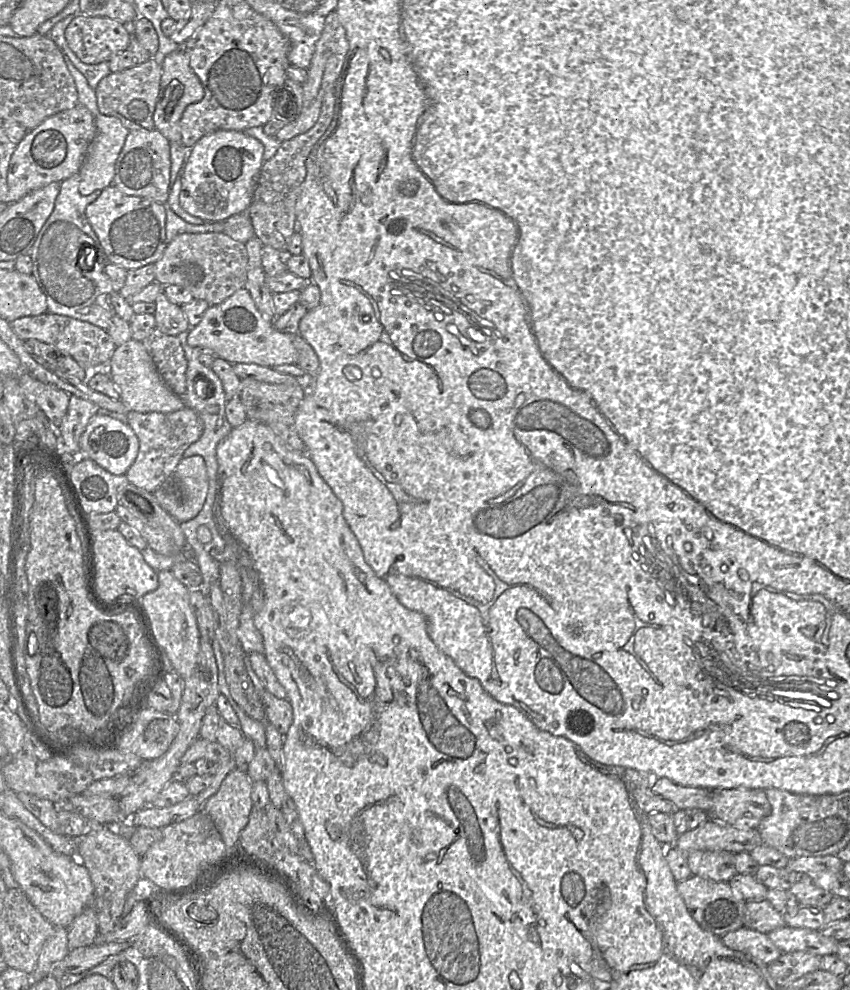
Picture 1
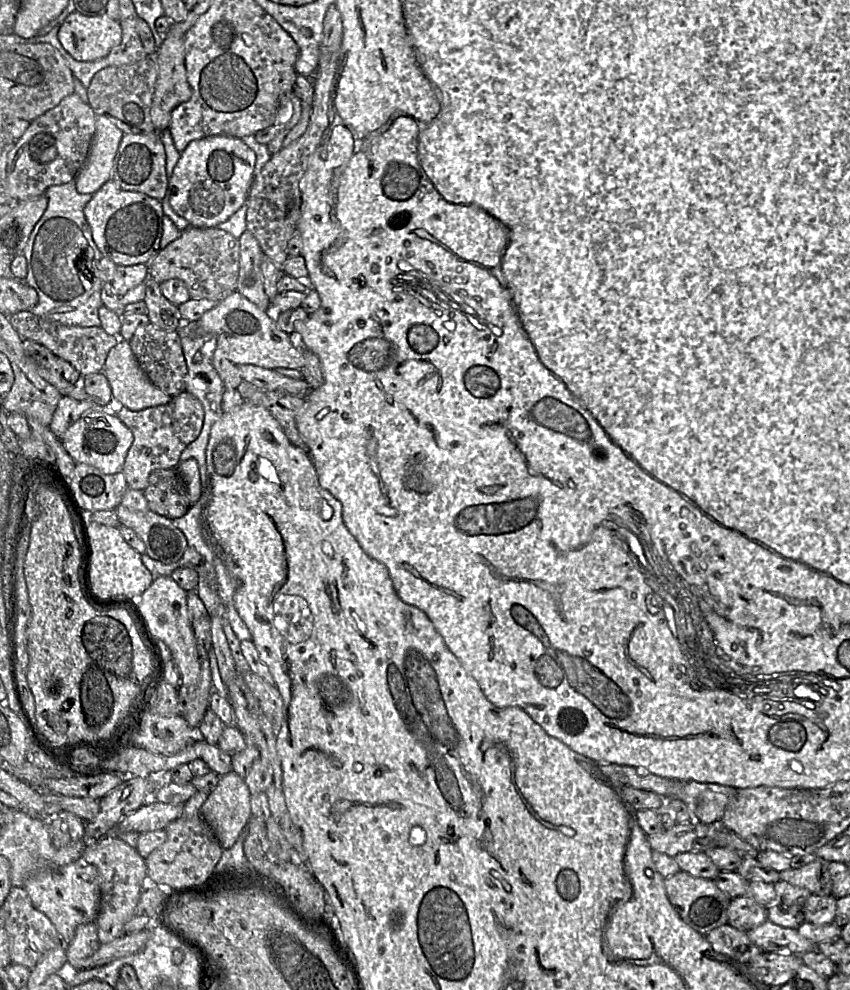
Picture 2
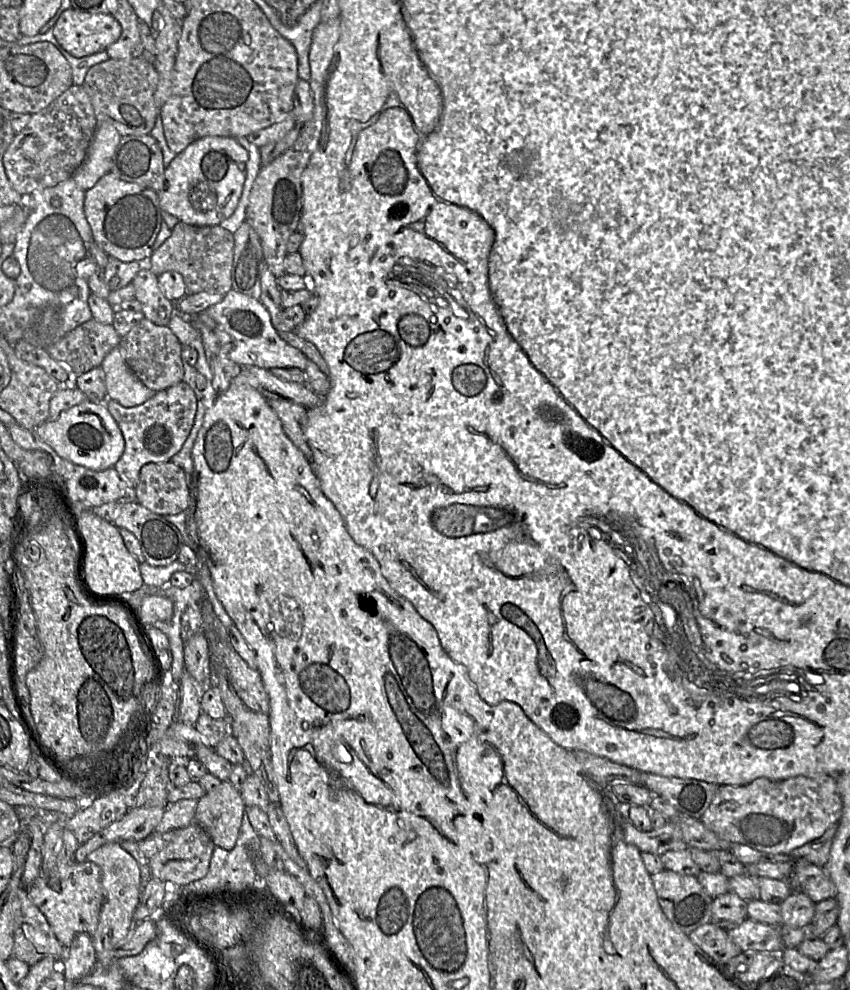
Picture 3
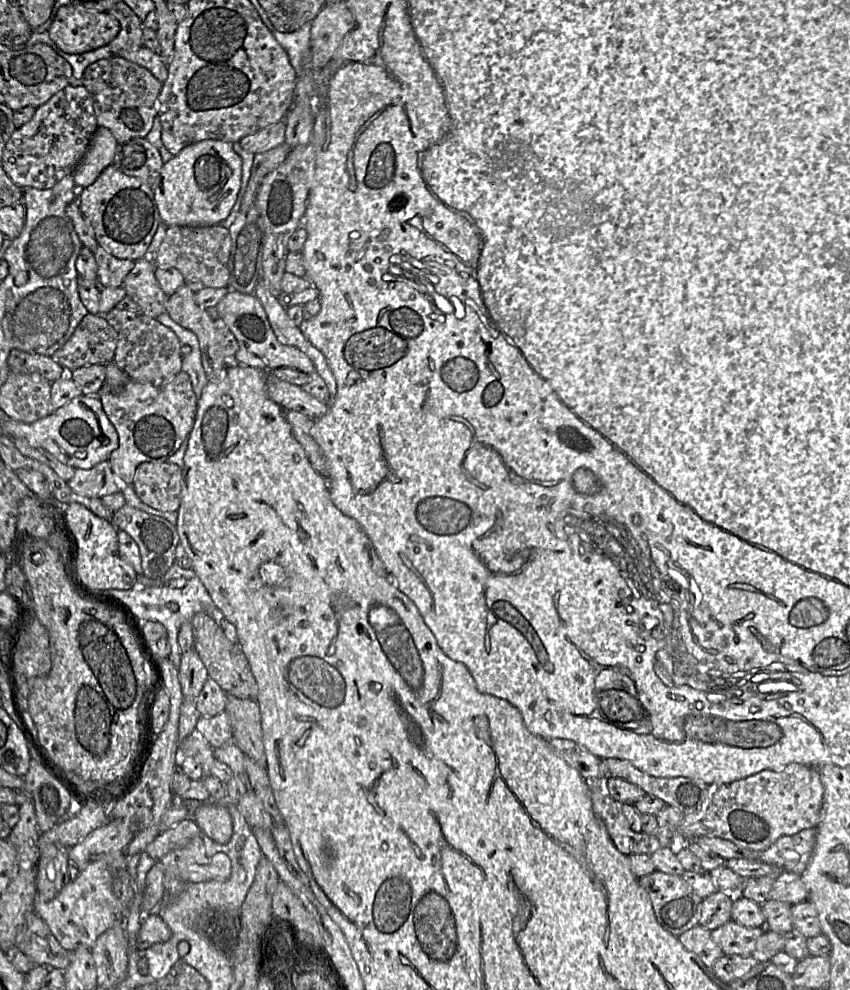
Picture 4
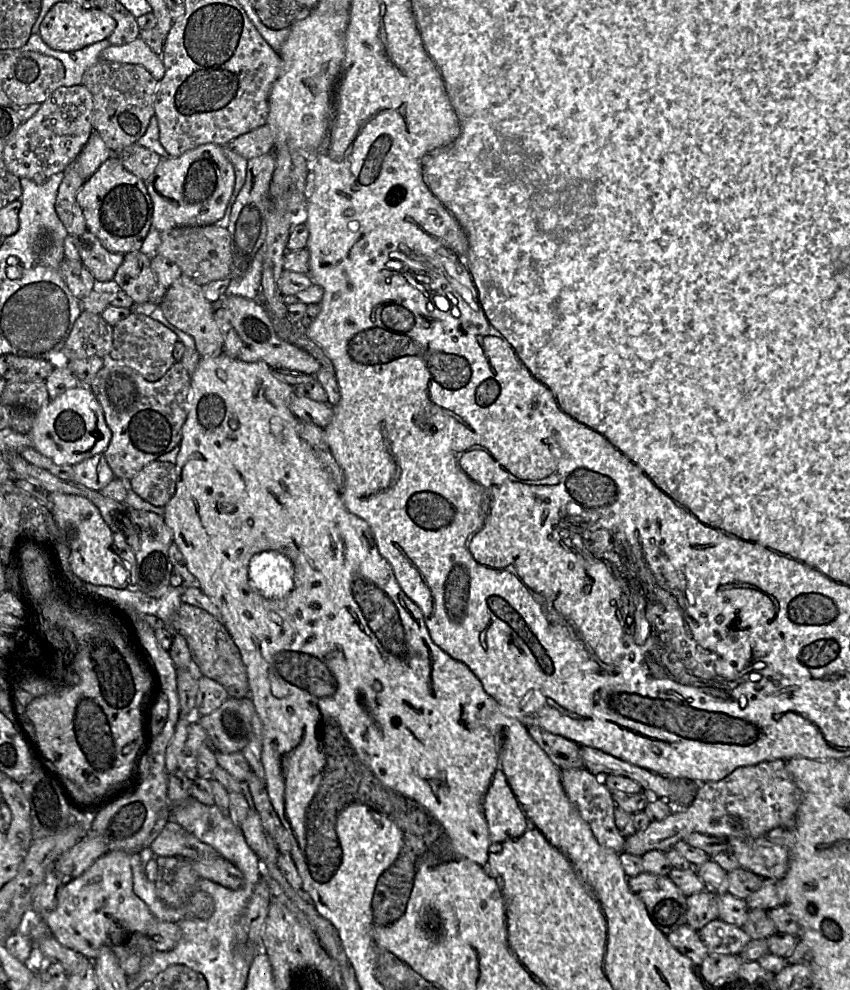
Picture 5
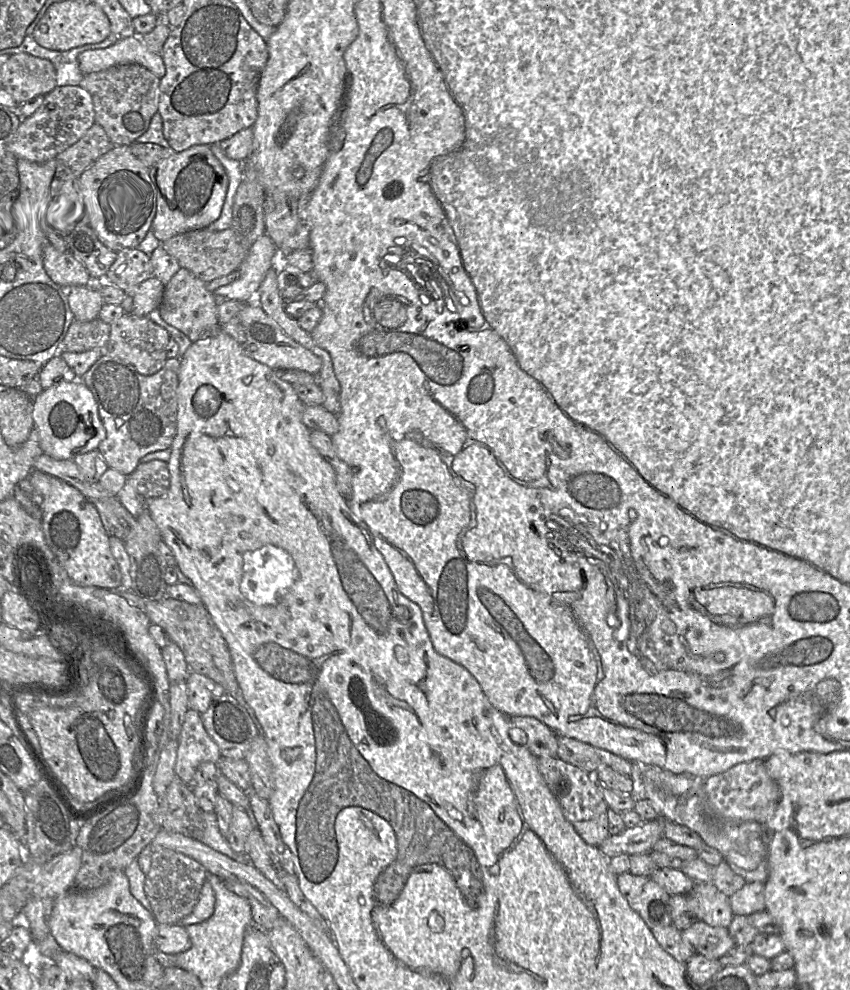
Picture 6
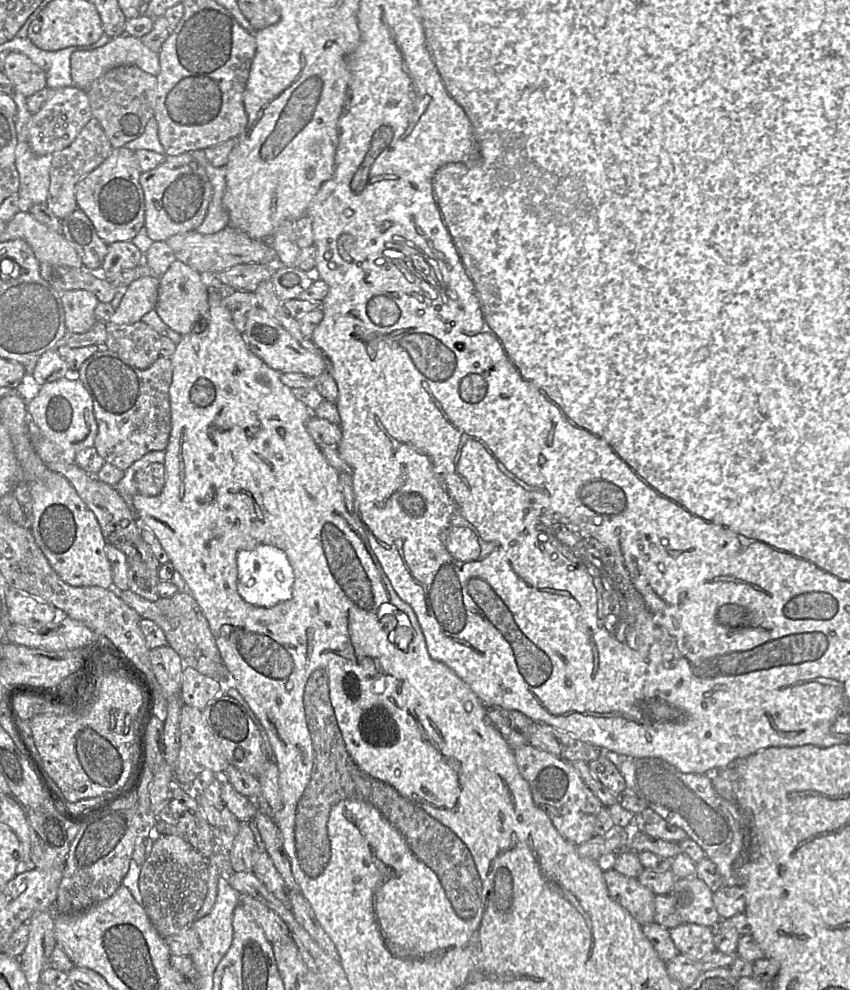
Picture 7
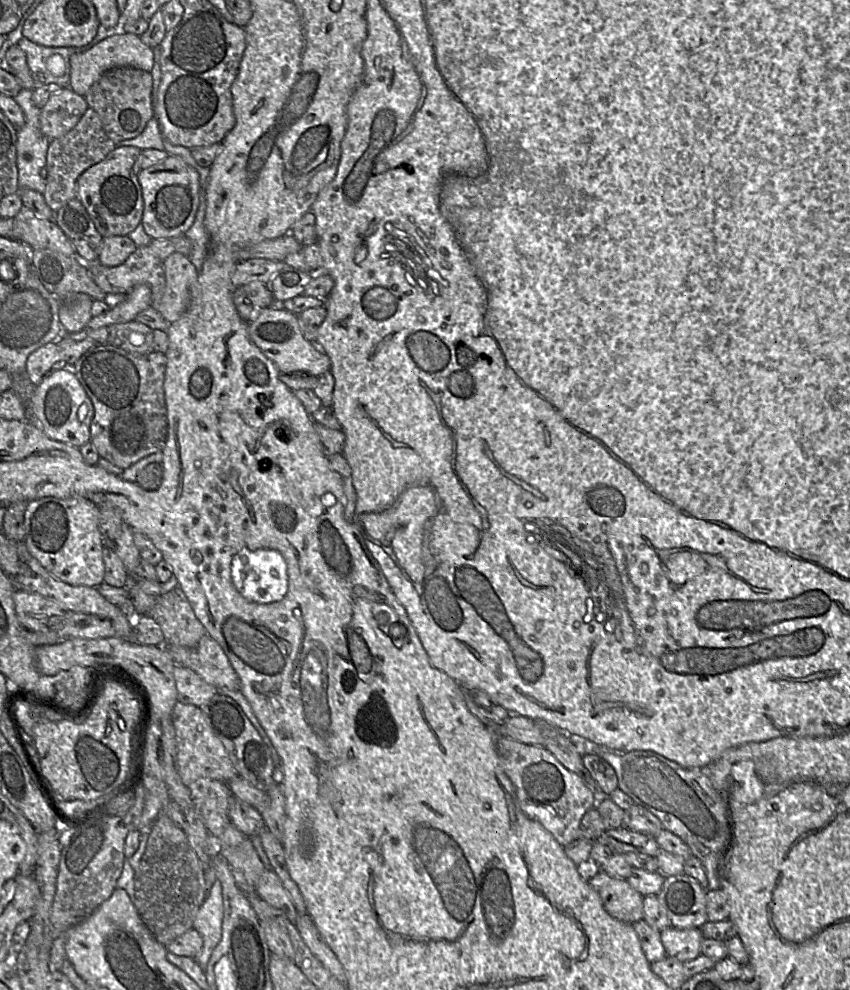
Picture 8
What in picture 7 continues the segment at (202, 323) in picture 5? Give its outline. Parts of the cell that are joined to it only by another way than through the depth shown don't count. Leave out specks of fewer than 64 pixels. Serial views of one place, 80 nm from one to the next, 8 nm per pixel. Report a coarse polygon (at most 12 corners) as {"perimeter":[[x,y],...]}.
{"perimeter":[[175,260],[155,310],[181,335],[208,318],[205,278]]}

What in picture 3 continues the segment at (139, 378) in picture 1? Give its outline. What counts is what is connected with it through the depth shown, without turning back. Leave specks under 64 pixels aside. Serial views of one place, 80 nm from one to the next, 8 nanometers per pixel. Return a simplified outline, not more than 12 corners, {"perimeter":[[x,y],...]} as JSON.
{"perimeter":[[119,346],[104,358],[108,399],[124,407],[155,394],[133,374]]}

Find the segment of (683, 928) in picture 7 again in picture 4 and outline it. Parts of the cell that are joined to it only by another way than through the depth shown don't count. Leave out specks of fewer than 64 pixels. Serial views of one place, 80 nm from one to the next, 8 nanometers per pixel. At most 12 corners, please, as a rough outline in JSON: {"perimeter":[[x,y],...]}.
{"perimeter":[[729,921],[712,930],[724,955],[750,956],[764,932]]}

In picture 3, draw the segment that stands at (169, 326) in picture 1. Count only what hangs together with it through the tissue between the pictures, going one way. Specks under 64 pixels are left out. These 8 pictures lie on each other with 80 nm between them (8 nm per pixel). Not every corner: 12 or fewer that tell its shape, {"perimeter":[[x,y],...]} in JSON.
{"perimeter":[[143,267],[132,280],[145,318],[168,326],[176,303]]}

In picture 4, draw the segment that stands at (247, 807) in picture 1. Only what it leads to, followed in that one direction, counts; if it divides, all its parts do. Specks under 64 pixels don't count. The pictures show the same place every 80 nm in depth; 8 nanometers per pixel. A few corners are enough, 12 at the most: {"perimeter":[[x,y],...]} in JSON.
{"perimeter":[[198,805],[193,820],[219,844],[229,842],[233,824],[226,806]]}

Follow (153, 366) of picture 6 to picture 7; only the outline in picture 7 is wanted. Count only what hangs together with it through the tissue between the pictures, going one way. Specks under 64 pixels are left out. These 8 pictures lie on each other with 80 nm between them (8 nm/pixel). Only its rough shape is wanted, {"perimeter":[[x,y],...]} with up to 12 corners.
{"perimeter":[[138,321],[106,323],[106,349],[139,369],[160,357],[161,335]]}

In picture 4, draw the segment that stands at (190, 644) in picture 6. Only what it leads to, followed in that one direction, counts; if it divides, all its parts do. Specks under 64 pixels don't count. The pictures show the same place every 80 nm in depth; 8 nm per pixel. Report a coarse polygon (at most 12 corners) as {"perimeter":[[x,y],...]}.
{"perimeter":[[206,613],[190,621],[193,648],[227,694],[257,701],[240,645]]}

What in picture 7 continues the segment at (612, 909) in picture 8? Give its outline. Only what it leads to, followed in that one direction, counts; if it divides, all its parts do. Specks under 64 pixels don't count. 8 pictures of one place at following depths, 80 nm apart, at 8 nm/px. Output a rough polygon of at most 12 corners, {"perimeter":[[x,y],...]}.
{"perimeter":[[604,871],[610,897],[641,926],[654,923],[656,894],[637,878]]}

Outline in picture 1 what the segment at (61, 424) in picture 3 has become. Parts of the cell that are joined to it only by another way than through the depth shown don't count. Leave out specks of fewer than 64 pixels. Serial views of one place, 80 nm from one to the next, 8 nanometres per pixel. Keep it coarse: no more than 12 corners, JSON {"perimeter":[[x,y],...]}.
{"perimeter":[[93,416],[80,452],[113,475],[125,475],[139,441],[110,416]]}

